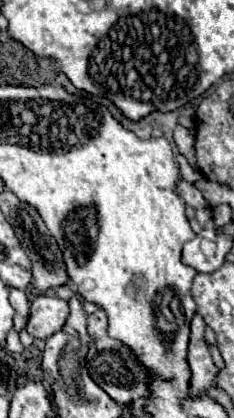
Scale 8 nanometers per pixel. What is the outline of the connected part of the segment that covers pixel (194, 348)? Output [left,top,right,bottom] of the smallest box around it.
[188,315,218,395]

